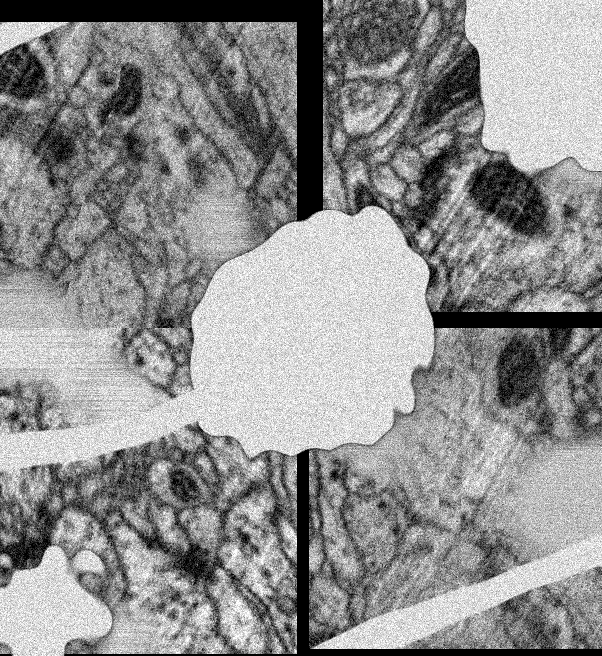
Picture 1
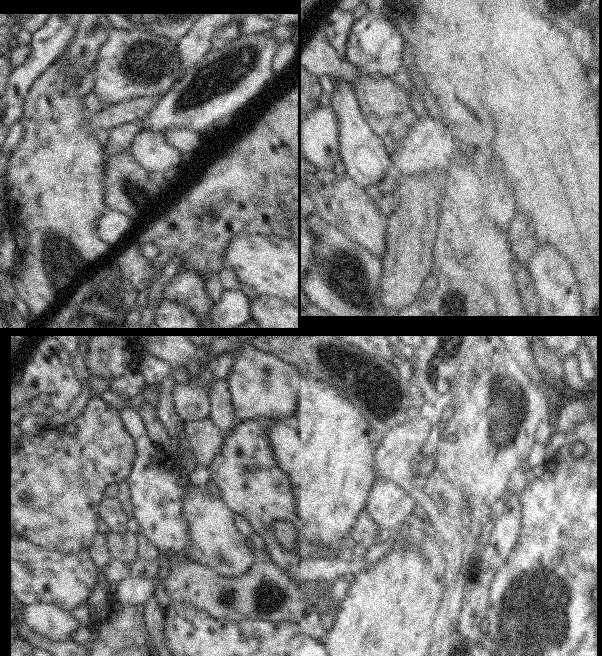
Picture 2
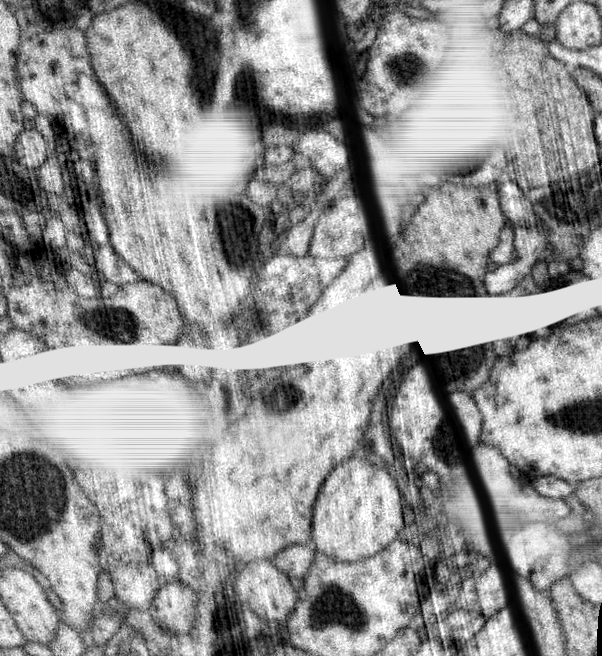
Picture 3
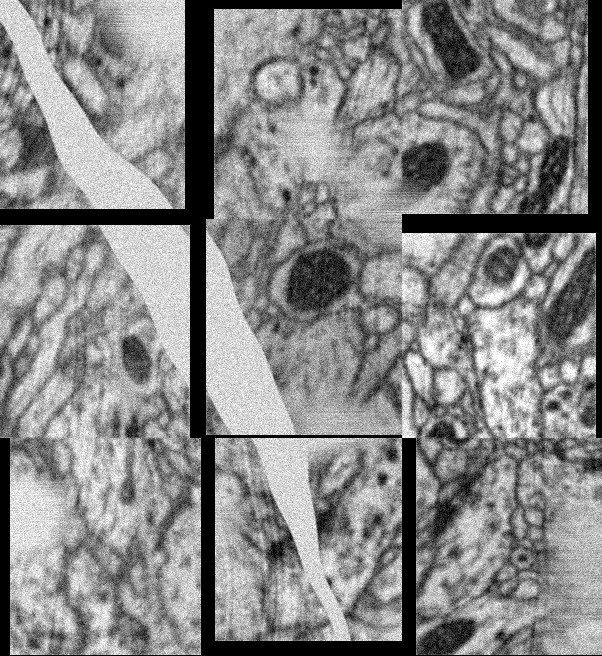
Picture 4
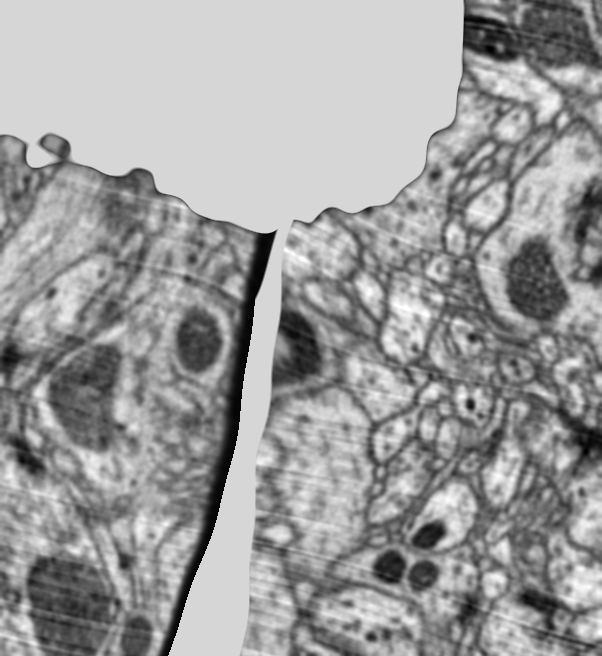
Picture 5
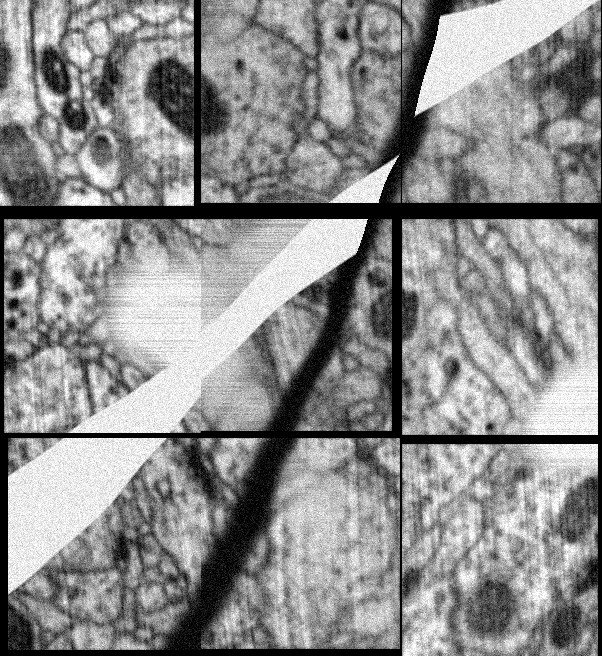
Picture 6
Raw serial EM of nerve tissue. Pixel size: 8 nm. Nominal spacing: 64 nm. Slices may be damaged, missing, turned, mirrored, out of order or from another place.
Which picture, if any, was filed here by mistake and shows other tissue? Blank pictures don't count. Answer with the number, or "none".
3

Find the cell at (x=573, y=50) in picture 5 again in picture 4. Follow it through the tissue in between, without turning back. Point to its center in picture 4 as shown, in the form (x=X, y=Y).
(x=523, y=56)

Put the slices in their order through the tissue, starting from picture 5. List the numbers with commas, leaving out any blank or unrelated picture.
5, 2, 1, 6, 4

